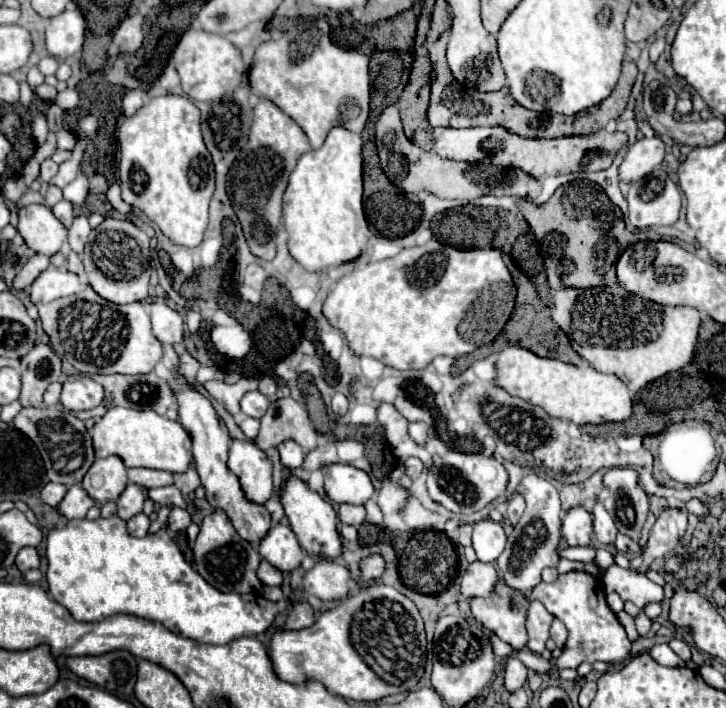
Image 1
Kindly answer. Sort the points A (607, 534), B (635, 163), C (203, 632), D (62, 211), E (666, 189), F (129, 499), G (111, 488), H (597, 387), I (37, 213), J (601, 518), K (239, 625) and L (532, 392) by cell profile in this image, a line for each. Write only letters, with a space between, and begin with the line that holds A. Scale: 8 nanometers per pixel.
A J
B
C K
D
E
F
G
H L
I

